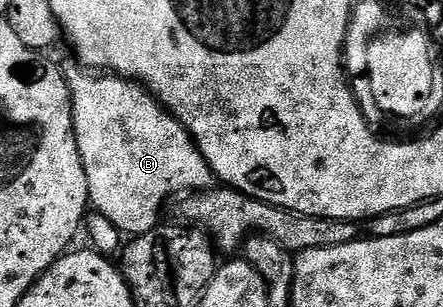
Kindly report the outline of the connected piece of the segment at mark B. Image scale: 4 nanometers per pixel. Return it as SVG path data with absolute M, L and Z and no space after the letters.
M74 57L64 63L62 76L74 102L74 132L88 177L90 207L108 217L123 236L137 237L159 226L158 214L173 195L215 186L214 171L185 125L141 83L87 69Z

